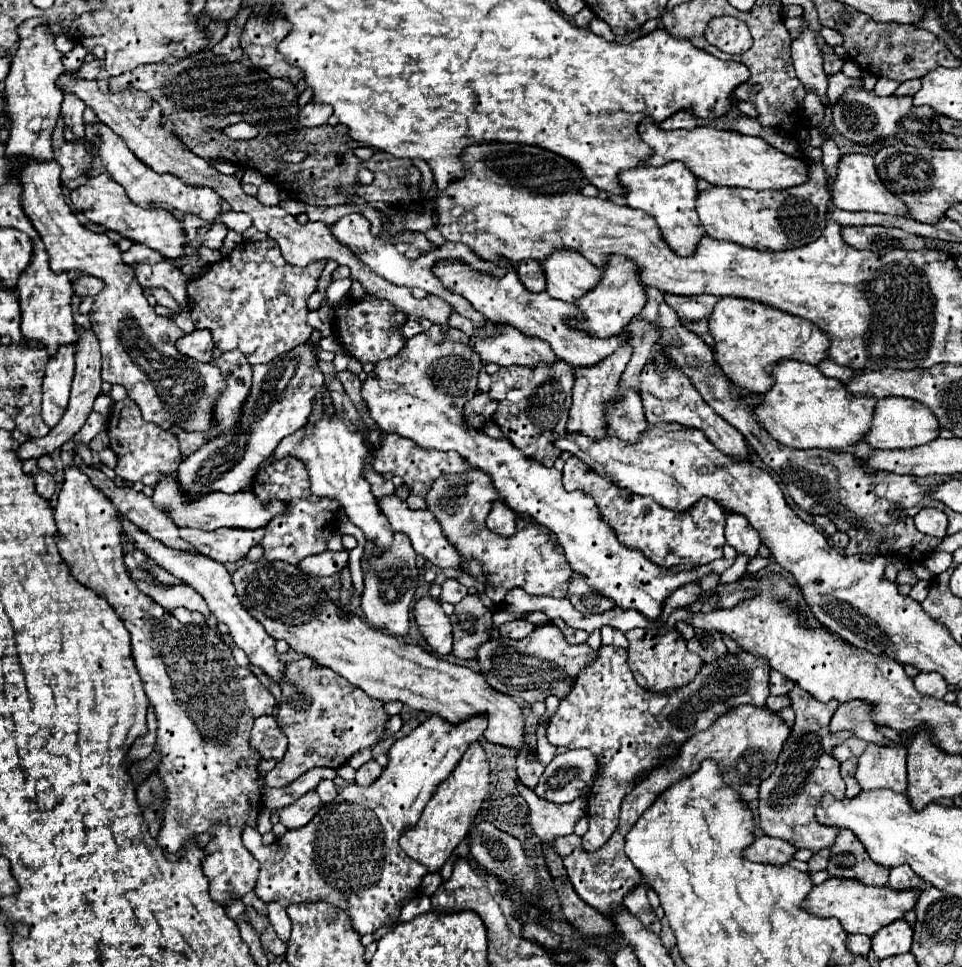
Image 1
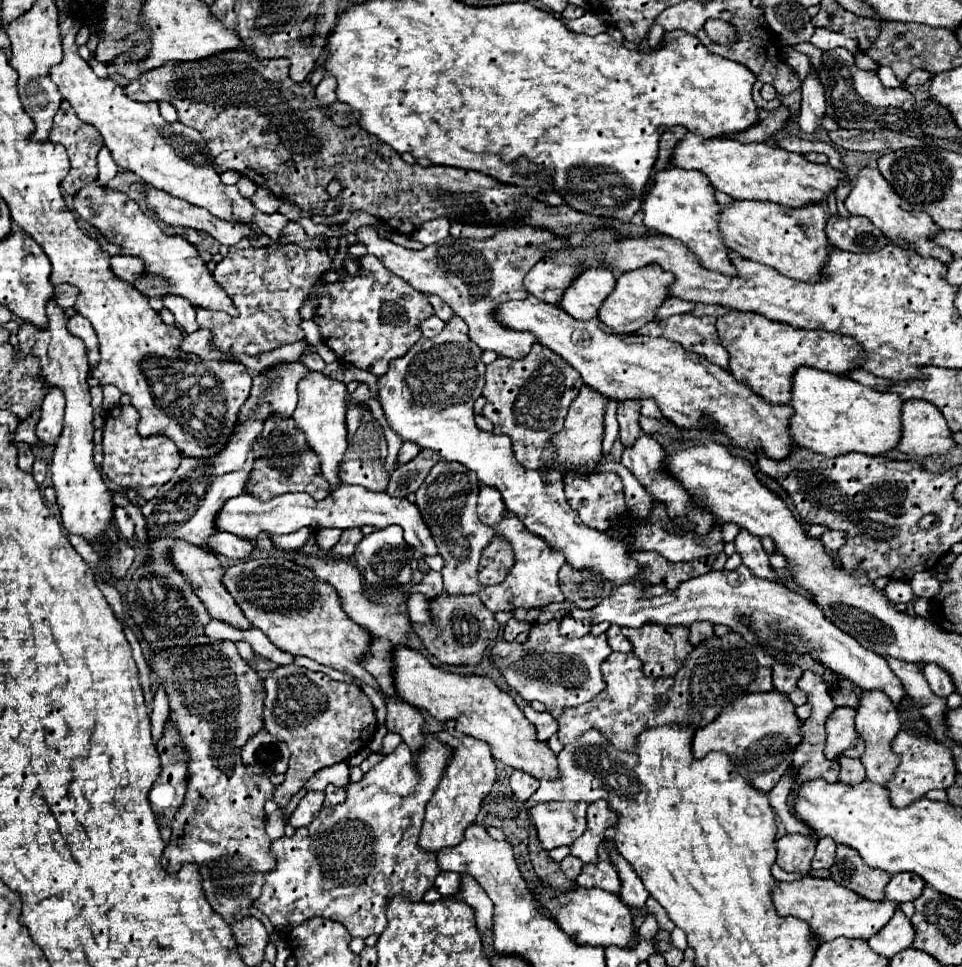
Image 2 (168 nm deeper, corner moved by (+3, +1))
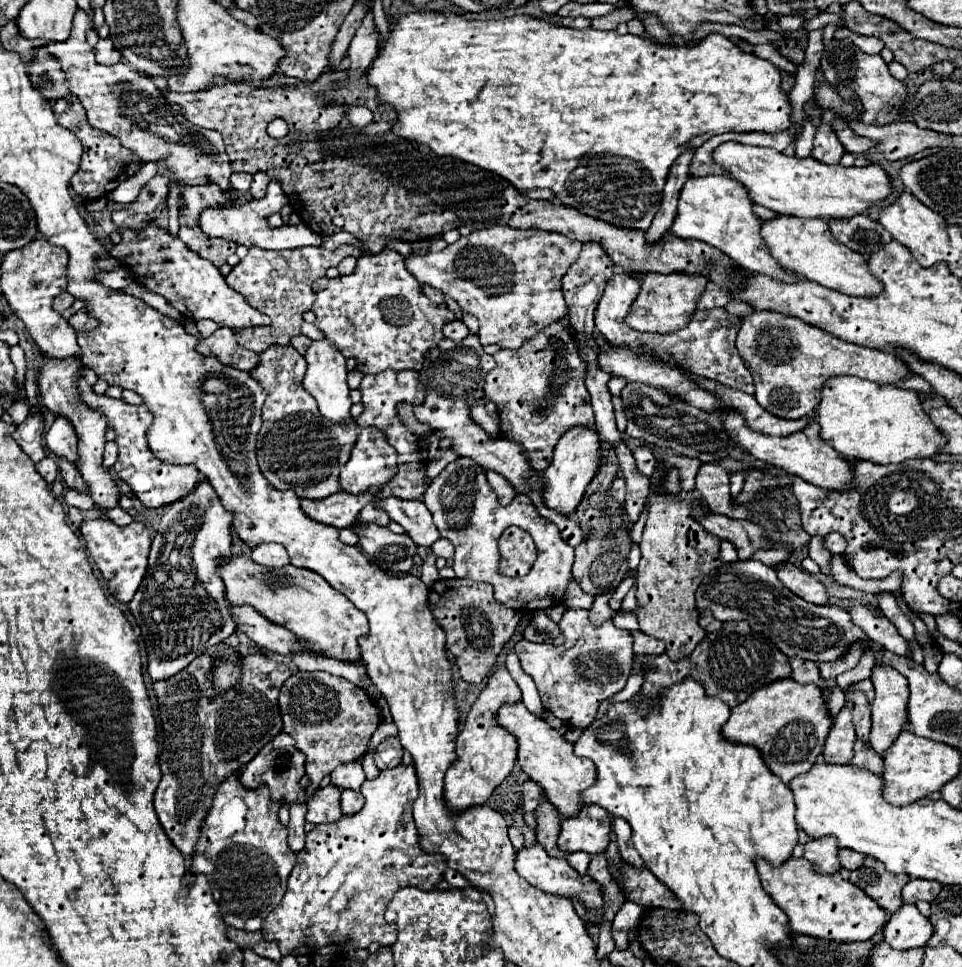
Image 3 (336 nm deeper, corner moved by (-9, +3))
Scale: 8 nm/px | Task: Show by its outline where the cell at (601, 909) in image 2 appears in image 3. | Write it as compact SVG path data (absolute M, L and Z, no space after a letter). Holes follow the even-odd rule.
M534 844L534 846L524 846L516 852L516 872L526 880L530 882L532 886L544 890L546 894L570 894L578 900L582 900L588 908L588 916L590 920L594 922L602 922L602 910L604 910L604 900L602 900L602 888L588 876L580 876L566 860L556 860L552 856L548 856L548 852L544 852L544 848L540 848L540 844Z

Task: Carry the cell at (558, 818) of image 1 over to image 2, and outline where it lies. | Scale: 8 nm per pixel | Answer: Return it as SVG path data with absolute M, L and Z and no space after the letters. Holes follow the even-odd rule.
M540 802L530 808L530 820L546 850L570 846L586 830L586 802Z

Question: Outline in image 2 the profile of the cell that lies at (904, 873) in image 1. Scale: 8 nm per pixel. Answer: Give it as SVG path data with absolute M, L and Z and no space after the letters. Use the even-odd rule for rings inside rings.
M900 872L900 874L892 876L892 880L888 882L886 900L894 900L900 904L910 902L922 894L922 888L924 888L924 880L918 874Z

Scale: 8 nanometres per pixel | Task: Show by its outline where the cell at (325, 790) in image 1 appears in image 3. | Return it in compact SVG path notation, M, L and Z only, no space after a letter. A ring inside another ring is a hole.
M342 790L342 812L344 814L356 814L364 806L364 796L354 790Z

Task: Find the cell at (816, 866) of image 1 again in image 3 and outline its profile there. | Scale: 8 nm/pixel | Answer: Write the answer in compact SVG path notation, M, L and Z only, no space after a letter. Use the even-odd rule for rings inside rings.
M844 848L844 850L840 850L840 862L842 862L844 868L856 870L856 868L860 868L864 864L864 856L860 856L858 852L850 852L848 848Z

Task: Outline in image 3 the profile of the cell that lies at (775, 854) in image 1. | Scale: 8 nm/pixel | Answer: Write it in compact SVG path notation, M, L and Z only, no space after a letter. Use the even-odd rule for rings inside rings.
M824 836L804 844L804 858L816 864L822 874L834 874L842 868L838 860L838 844L834 836Z

